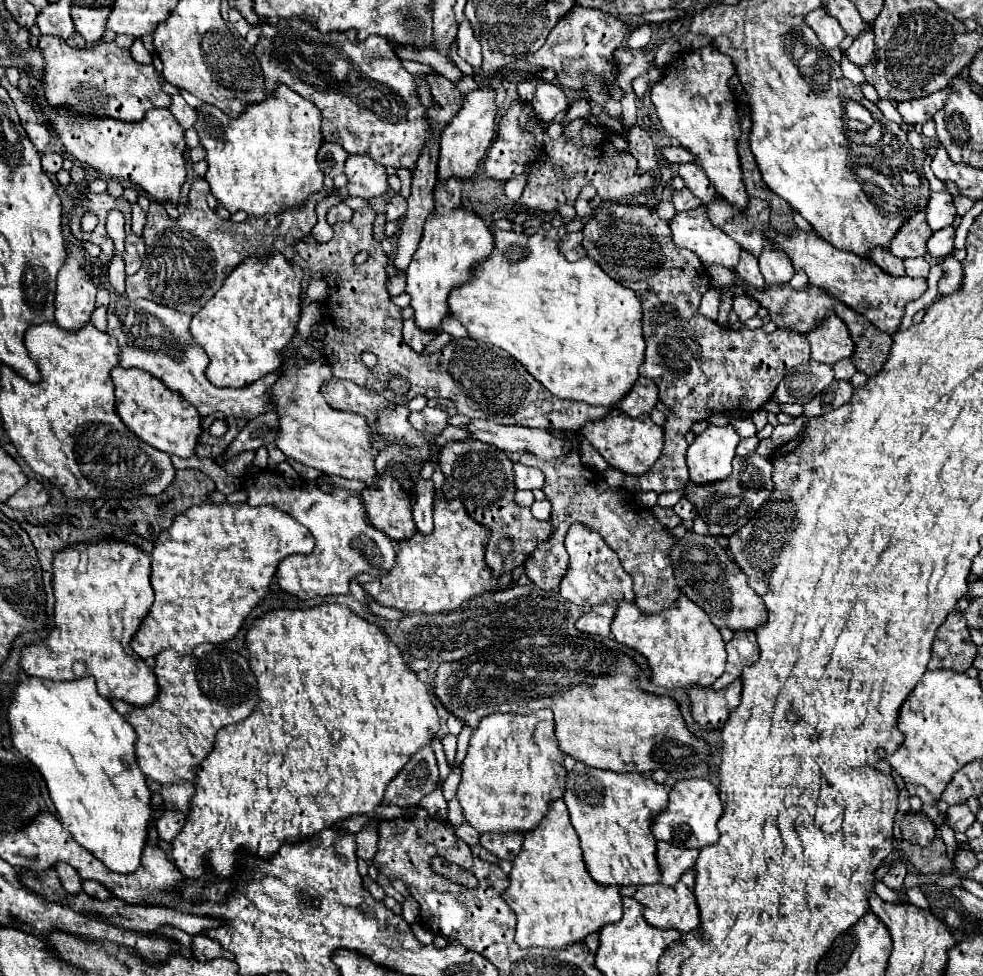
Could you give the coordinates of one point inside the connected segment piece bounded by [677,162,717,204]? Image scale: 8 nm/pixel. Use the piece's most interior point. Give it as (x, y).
(696, 180)

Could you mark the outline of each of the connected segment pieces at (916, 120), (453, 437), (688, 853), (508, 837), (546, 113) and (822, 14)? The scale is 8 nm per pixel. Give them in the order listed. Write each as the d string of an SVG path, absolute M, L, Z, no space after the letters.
M943 88L931 96L925 98L915 98L915 100L907 100L907 102L899 102L897 110L901 112L903 120L907 124L925 124L927 120L931 120L947 102L951 94L951 88Z
M447 426L445 432L441 432L441 436L437 436L437 444L445 446L449 442L457 442L457 440L471 440L471 432L467 428L457 428L457 426Z
M659 842L657 844L657 862L661 870L661 884L673 886L677 880L695 866L699 850L681 850L673 844Z
M483 832L479 838L479 844L483 848L487 848L489 852L493 852L497 858L513 860L517 856L517 852L521 850L521 840L523 840L523 836L519 832L509 832L509 834Z
M543 82L537 84L537 92L533 98L533 108L537 112L537 116L541 116L541 120L553 120L553 116L557 112L567 110L567 96L563 92L561 86L551 84L551 82Z
M817 8L817 10L809 12L805 22L815 30L815 34L819 36L819 40L823 42L823 46L827 50L839 48L841 40L845 38L845 30L837 24L837 20L833 16L829 16L829 12L825 8Z

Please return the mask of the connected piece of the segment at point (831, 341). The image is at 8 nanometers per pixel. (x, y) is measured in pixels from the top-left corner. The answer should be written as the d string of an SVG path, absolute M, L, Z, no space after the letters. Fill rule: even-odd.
M833 314L805 334L811 344L811 360L833 364L853 354L853 340L847 326Z

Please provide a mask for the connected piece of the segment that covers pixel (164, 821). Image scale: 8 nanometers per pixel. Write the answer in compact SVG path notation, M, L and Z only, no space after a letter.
M177 810L163 812L163 816L155 822L157 832L159 832L159 838L165 840L165 842L171 842L181 832L183 824L185 824L185 814L181 814Z

